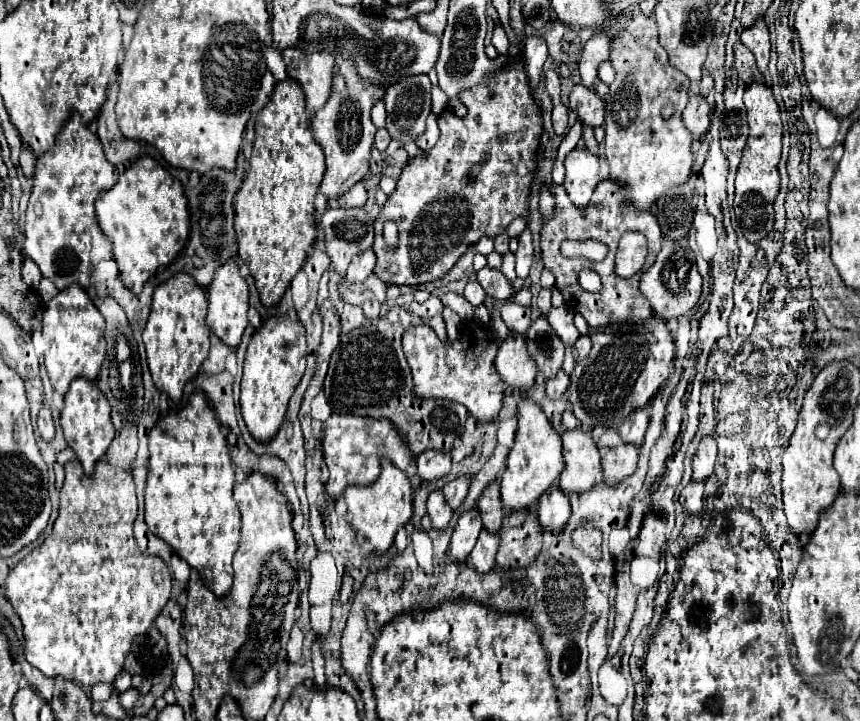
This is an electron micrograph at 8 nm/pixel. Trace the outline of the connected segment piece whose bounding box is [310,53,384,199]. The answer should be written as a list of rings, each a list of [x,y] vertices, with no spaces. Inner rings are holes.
[[[336,53],[332,95],[328,97],[328,103],[314,113],[310,125],[312,133],[316,135],[316,141],[322,145],[326,153],[326,171],[320,191],[328,199],[338,199],[344,191],[348,191],[352,185],[356,185],[368,175],[370,149],[374,145],[374,133],[376,133],[376,127],[370,119],[370,111],[374,103],[378,103],[382,97],[384,97],[384,87],[360,79],[354,59],[344,59],[340,53]]]

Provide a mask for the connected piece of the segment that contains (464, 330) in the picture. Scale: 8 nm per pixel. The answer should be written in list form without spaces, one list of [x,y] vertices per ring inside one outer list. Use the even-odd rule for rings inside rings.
[[[462,323],[456,341],[440,341],[432,327],[412,325],[402,335],[402,349],[412,371],[412,391],[416,397],[448,397],[466,405],[470,415],[484,423],[498,417],[504,399],[504,381],[494,367],[498,341],[488,327],[480,327],[478,323]]]

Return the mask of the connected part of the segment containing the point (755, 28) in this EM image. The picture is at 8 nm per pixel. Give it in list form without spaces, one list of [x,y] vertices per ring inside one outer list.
[[[758,17],[752,27],[744,29],[740,39],[754,53],[758,71],[764,73],[768,69],[768,57],[770,57],[770,35],[768,35],[768,27],[764,23],[764,17]]]

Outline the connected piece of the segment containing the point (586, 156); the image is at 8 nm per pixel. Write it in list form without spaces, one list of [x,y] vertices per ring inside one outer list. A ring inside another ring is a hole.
[[[576,147],[566,155],[564,189],[576,207],[588,205],[594,187],[600,183],[598,157],[586,147]]]

